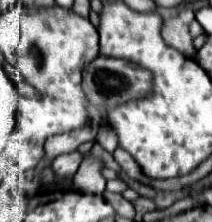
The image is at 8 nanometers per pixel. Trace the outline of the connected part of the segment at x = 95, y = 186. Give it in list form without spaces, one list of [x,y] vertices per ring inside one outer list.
[[[96,155],[84,157],[74,175],[74,187],[82,193],[104,193],[106,179],[102,175],[102,169],[104,169],[102,159],[98,159]]]

